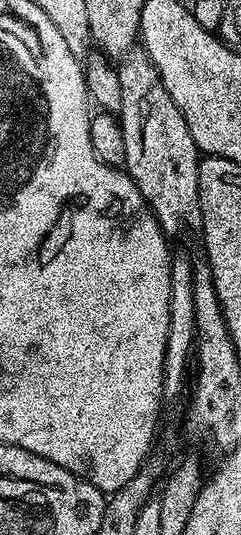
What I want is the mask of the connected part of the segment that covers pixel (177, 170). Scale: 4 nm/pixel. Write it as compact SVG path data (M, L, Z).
M132 49L123 56L117 67L121 85L121 109L117 114L125 137L125 170L137 185L141 197L151 207L151 212L163 230L163 234L174 237L186 227L200 226L199 217L199 161L201 152L185 125L185 117L179 106L169 97L169 89L161 81L150 57L142 49Z

